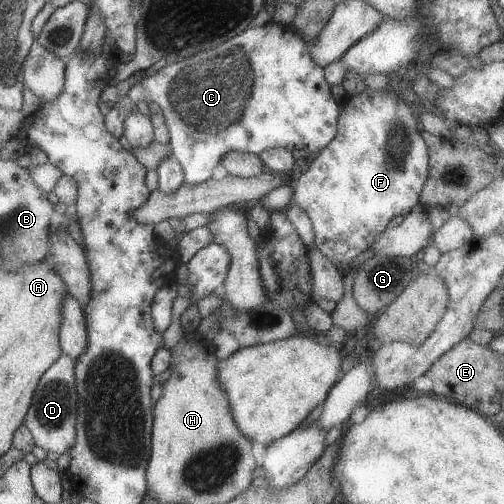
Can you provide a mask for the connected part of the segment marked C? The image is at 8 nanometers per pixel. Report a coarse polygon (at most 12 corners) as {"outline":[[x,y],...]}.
{"outline":[[270,21],[131,86],[183,183],[227,152],[317,150],[339,106]]}

